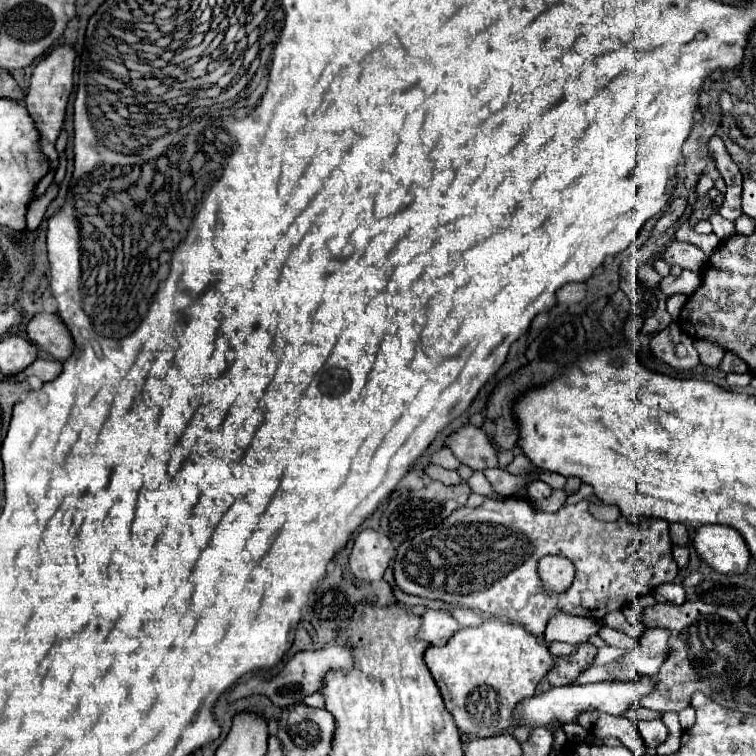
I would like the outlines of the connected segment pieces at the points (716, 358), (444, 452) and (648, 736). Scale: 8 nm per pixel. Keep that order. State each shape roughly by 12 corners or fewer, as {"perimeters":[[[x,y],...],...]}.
{"perimeters":[[[694,340],[704,366],[720,368],[726,350],[706,340]],[[448,448],[430,456],[432,464],[458,470],[460,462]],[[640,720],[636,726],[650,750],[668,738],[662,720]]]}

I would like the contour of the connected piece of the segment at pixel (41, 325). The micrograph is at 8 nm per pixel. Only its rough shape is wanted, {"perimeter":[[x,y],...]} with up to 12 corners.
{"perimeter":[[36,314],[28,338],[64,362],[74,340],[58,314]]}

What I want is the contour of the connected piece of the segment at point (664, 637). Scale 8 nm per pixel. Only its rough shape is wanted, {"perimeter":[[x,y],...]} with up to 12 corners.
{"perimeter":[[650,628],[626,652],[614,680],[656,674],[668,658],[666,628]]}

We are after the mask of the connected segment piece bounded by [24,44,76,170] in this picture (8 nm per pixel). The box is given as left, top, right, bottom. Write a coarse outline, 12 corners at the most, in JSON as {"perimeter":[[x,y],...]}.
{"perimeter":[[72,46],[42,58],[30,78],[26,110],[40,130],[50,168],[72,92]]}

